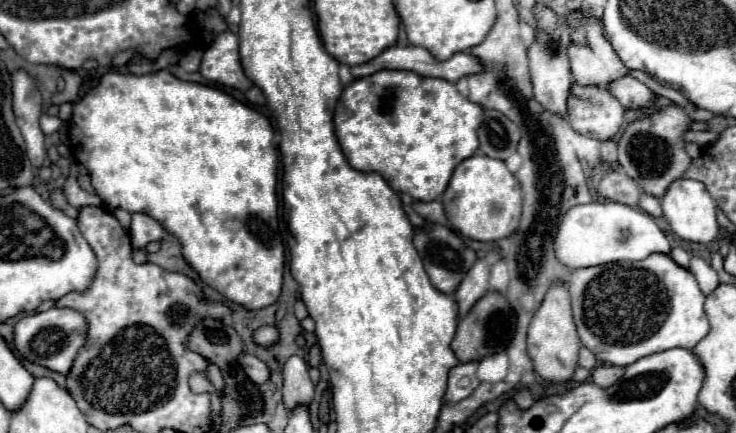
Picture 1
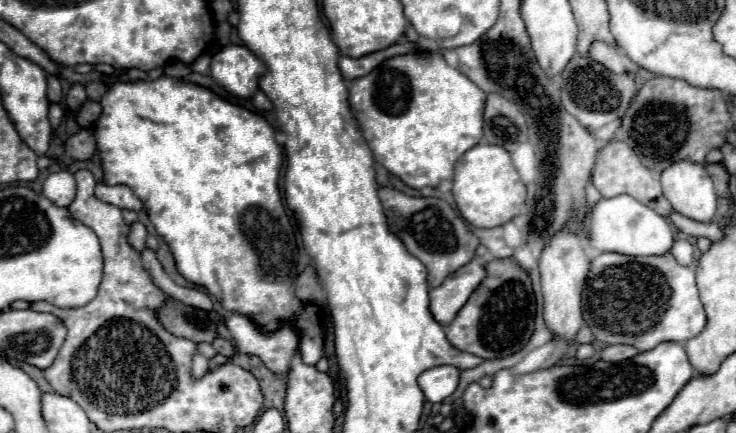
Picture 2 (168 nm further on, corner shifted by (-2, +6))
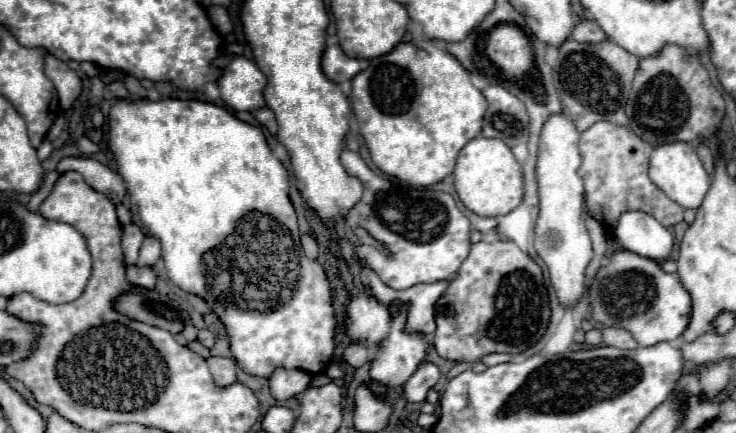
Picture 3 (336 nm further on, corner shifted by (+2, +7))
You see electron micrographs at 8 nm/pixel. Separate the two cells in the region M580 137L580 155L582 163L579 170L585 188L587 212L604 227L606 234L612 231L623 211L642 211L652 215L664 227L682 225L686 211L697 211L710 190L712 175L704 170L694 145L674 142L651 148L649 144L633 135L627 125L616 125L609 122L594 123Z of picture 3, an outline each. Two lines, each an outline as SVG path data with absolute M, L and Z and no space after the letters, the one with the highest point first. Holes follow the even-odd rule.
M598 122L583 132L580 137L582 163L579 174L584 182L586 208L602 224L606 234L612 231L623 211L648 213L664 227L676 228L676 223L682 225L685 209L653 185L648 176L652 150L649 144L633 135L627 125Z
M674 142L655 147L651 150L649 173L653 185L664 191L664 194L688 211L697 211L710 190L712 175L704 170L694 145Z

